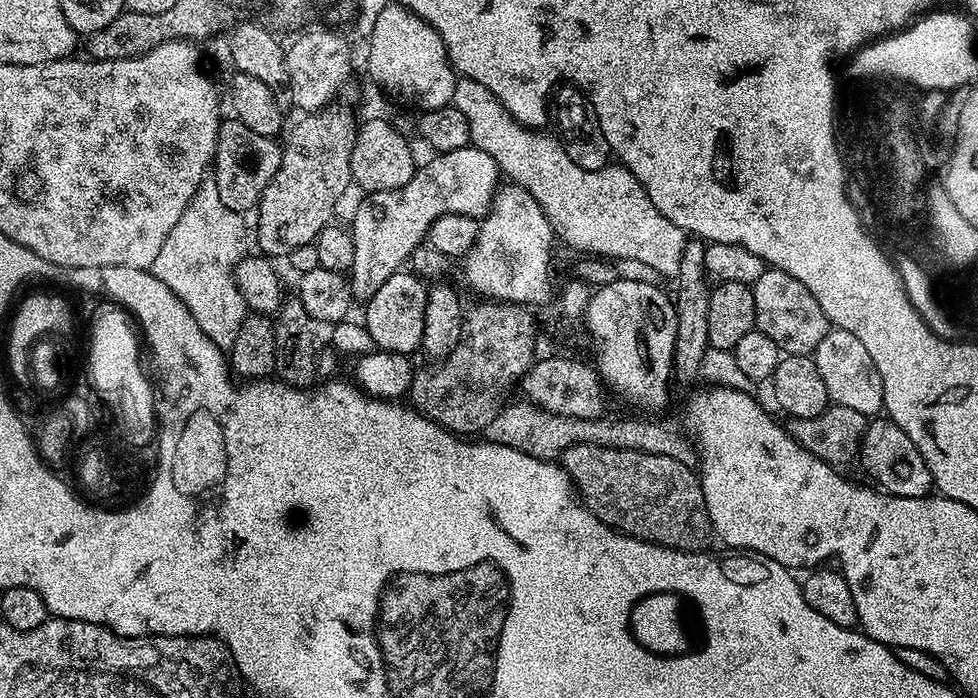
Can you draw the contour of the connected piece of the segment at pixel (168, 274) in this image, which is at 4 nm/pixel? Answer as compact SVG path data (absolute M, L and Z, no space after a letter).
M206 178L200 184L182 217L174 224L173 230L167 234L166 241L162 242L162 249L158 250L158 255L154 258L150 269L153 276L158 277L183 301L193 318L199 322L199 328L222 350L231 349L242 322L250 312L241 291L237 288L235 277L236 264L243 260L249 251L250 228L249 225L247 228L245 220L247 219L241 213L225 206L218 195L215 179Z

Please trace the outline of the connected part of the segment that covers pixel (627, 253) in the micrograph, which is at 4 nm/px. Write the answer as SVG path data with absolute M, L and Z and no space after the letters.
M457 77L454 88L454 96L452 106L458 110L462 110L462 114L466 117L467 126L470 127L471 138L469 143L476 148L486 152L496 162L499 171L506 177L511 183L519 185L520 188L526 189L526 191L534 197L535 201L542 206L543 213L546 214L547 220L551 224L553 235L560 241L560 239L572 249L578 252L590 252L592 256L603 258L607 260L634 260L652 271L670 278L675 279L679 274L680 258L682 256L684 243L686 241L686 234L681 231L680 228L674 226L672 222L664 214L662 214L653 202L650 201L648 191L642 187L641 183L634 178L631 171L621 164L609 164L606 167L600 167L598 170L585 171L576 163L570 161L569 155L566 154L565 148L560 144L559 139L555 136L548 136L540 131L521 124L520 121L513 119L504 106L492 94L490 90L486 88L482 83L476 79L466 79L464 77Z

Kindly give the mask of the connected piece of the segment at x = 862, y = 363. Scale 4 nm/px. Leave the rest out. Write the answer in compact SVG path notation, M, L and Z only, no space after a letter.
M835 326L829 327L826 338L818 342L811 358L818 366L818 374L822 374L822 382L826 382L831 403L850 406L850 410L858 410L858 414L869 418L875 417L883 409L882 374L878 374L874 358L870 358L866 346L862 346L854 334Z

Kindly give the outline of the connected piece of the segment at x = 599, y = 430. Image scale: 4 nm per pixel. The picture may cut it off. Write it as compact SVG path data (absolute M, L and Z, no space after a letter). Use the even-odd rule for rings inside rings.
M519 402L505 403L482 433L483 439L491 444L505 444L514 450L522 450L539 460L555 461L563 452L575 444L598 444L604 448L629 448L650 454L662 454L682 462L682 466L695 469L698 464L695 443L679 427L671 428L660 420L587 420L570 418L562 414L550 414L535 404ZM684 436L685 437L684 437ZM688 438L688 440L687 440Z

